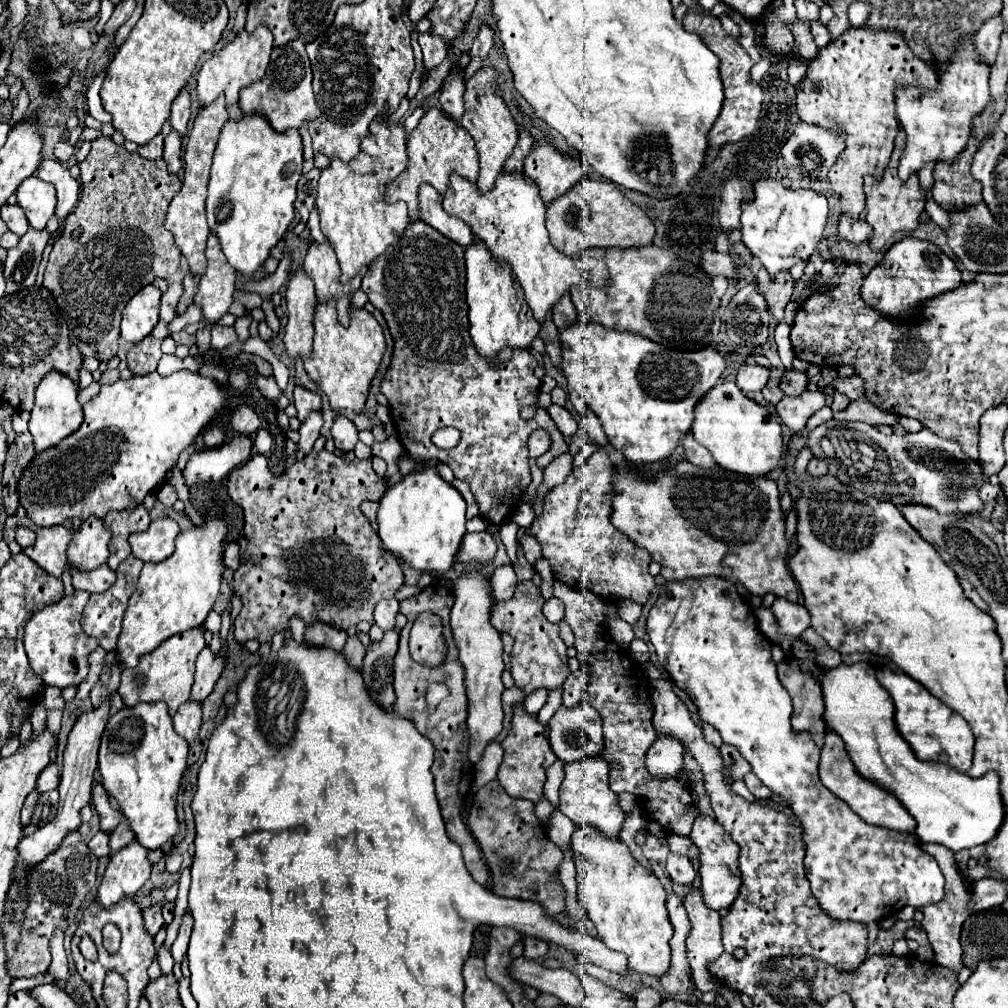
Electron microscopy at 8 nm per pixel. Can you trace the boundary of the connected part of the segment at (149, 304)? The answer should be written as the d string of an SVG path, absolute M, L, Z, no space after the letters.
M148 285L140 289L122 311L122 333L120 337L128 343L138 343L150 335L154 325L158 323L160 309L160 289Z

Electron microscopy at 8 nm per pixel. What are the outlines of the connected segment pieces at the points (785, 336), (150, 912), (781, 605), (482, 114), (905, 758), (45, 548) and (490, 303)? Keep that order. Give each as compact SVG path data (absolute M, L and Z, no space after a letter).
M782 320L775 329L775 341L778 346L778 353L786 371L791 370L792 361L795 358L795 353L789 338L791 325Z
M154 905L154 907L150 907L150 909L146 909L142 915L144 915L144 927L146 927L146 931L154 937L158 931L160 931L160 927L162 927L162 923L164 923L164 919L162 919L162 905Z
M776 599L770 609L772 609L774 617L776 617L778 631L782 635L800 637L802 631L810 627L810 613L800 603L788 603L784 599Z
M482 67L468 83L466 83L466 93L464 93L464 117L460 121L460 125L472 135L472 139L476 141L476 151L480 157L480 177L478 177L478 191L480 193L488 193L494 189L494 183L498 179L500 173L504 173L504 163L508 161L508 157L512 155L516 143L518 143L518 127L510 115L510 109L506 107L506 103L494 95L492 85L490 85L490 77L494 77L496 71L492 67Z
M842 663L822 677L822 691L826 703L824 719L844 739L858 773L886 787L904 803L918 821L916 835L922 843L940 843L956 853L988 843L996 835L1004 819L998 775L986 773L980 779L972 779L948 765L918 761L892 723L892 699L876 683L870 663Z
M64 525L54 527L42 527L36 531L36 543L26 547L24 553L36 561L46 573L60 577L64 571L66 561L66 547L72 539L72 531L68 531Z
M482 241L472 243L466 249L466 301L470 319L470 337L478 353L486 359L498 357L504 347L528 349L540 331L540 323L532 317L528 303L524 303L524 293L508 265L496 265L490 251Z

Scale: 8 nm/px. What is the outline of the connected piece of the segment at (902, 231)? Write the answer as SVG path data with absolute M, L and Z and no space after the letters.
M900 131L896 137L896 147L892 151L892 159L888 163L888 169L886 169L882 181L876 181L872 177L868 177L864 181L866 221L874 229L872 239L870 239L872 251L882 251L886 247L886 243L892 243L894 239L912 233L920 225L920 213L924 209L924 197L922 197L916 175L912 175L912 179L908 179L906 183L902 183L898 177L898 159L902 155L902 149L904 149L904 131Z

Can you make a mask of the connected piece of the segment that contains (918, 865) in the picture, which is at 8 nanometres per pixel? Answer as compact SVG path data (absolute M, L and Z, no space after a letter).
M688 579L684 583L666 583L662 589L660 589L660 597L658 601L654 603L654 607L650 609L650 615L648 615L648 623L646 623L646 631L650 635L650 641L658 653L658 661L660 665L670 673L672 681L684 689L688 693L688 697L694 701L694 705L698 707L700 711L700 719L710 723L724 739L724 743L736 747L744 759L752 765L752 771L754 775L778 797L782 797L784 801L788 801L790 809L794 811L794 815L798 817L800 821L800 827L802 827L802 841L804 841L804 847L806 847L806 857L804 857L804 867L806 867L806 877L810 881L810 887L812 887L812 895L818 899L820 907L830 913L834 919L848 919L848 921L858 921L858 923L870 923L870 921L876 921L876 919L882 919L882 917L890 917L890 915L896 915L902 907L906 905L912 905L912 907L924 907L924 905L932 905L932 903L938 903L942 897L944 897L944 875L936 863L936 859L932 859L932 855L928 855L920 841L916 839L914 833L902 833L902 831L892 831L892 829L882 829L882 827L876 827L876 825L870 825L866 821L862 821L850 807L848 803L840 801L840 797L832 795L830 789L826 789L818 777L818 761L820 761L820 747L814 743L812 735L808 731L794 731L792 729L792 723L790 723L790 717L792 717L792 699L788 697L788 691L784 689L784 685L780 683L778 675L776 675L776 663L772 663L770 659L770 647L772 647L772 641L762 635L756 627L756 619L754 619L754 613L752 609L748 607L748 603L738 595L736 591L736 585L734 583L728 583L726 579Z

